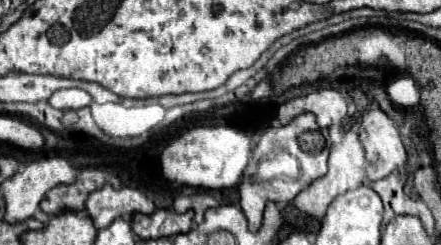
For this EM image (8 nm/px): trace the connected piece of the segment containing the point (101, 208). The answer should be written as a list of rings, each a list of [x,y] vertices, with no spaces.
[[[105,185],[103,189],[97,189],[89,195],[85,209],[93,219],[95,227],[103,229],[121,215],[129,215],[129,213],[151,215],[151,211],[155,211],[155,205],[139,189],[123,187],[117,191],[111,185]]]

